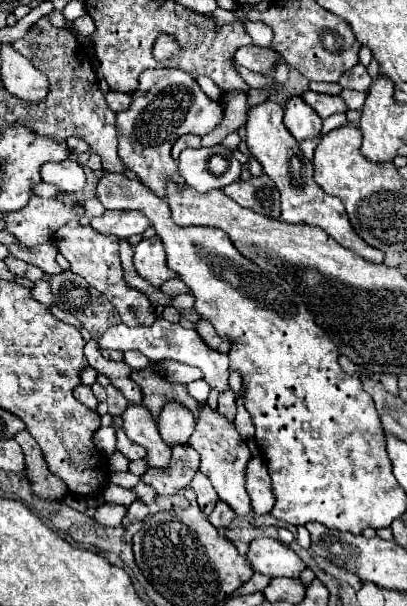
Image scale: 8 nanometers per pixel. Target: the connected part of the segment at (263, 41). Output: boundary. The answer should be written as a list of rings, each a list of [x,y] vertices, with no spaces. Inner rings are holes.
[[[239,20],[239,24],[253,38],[255,46],[271,46],[273,30],[267,24],[263,24],[263,22],[249,22],[249,20]]]

